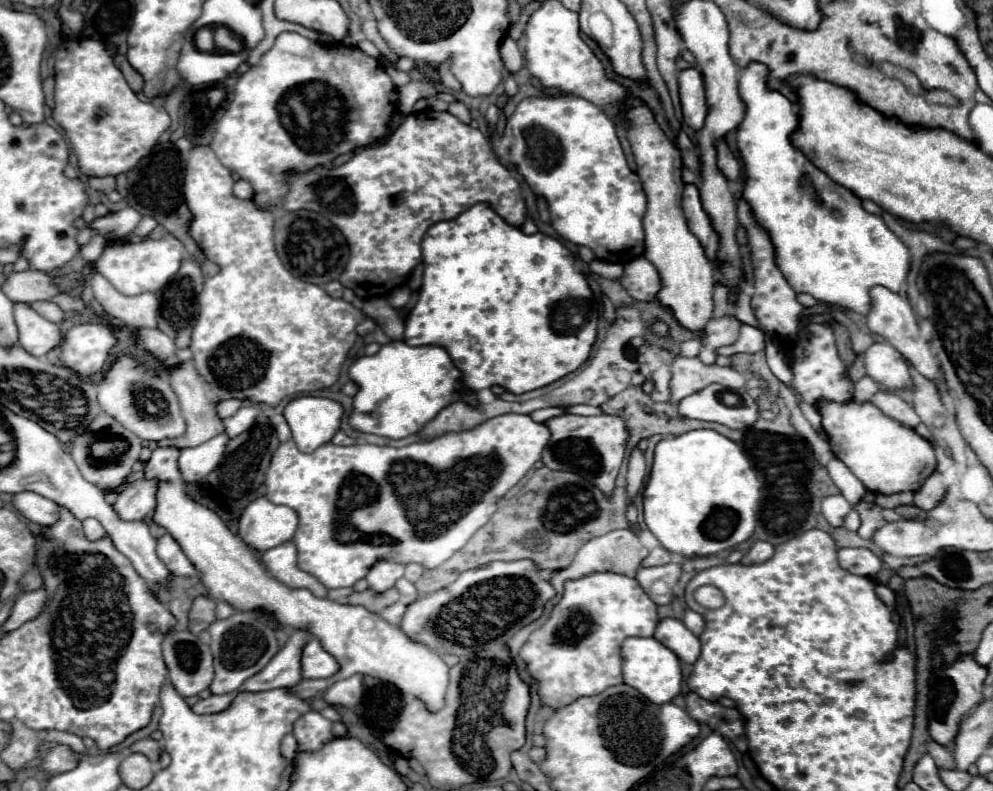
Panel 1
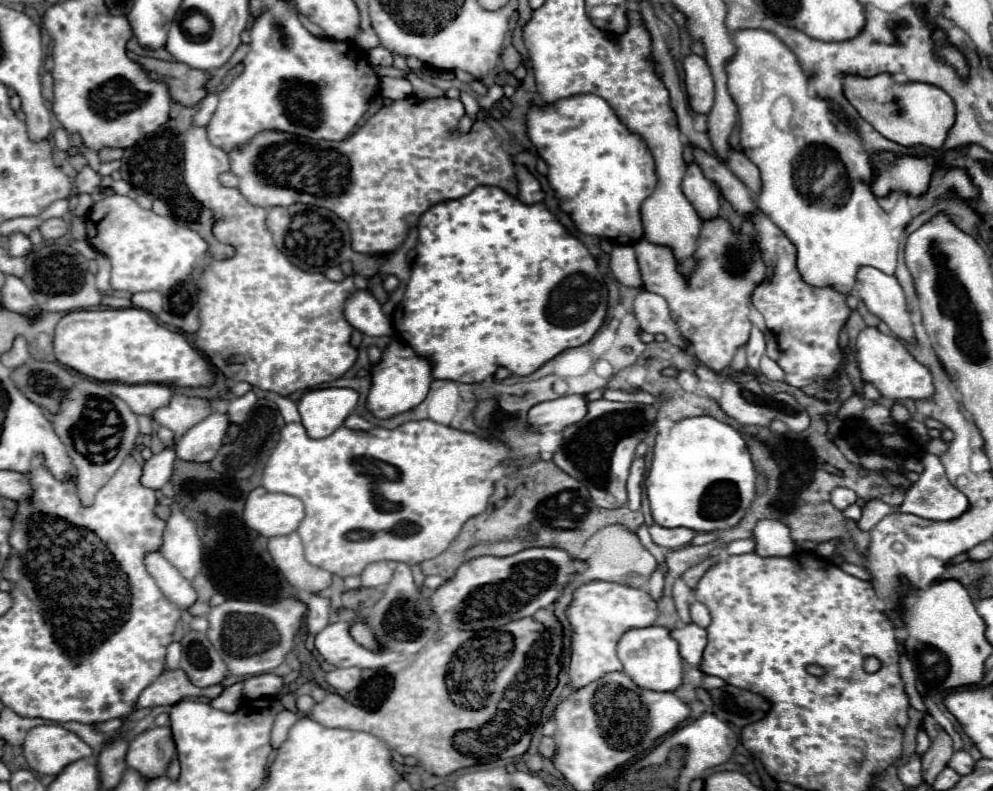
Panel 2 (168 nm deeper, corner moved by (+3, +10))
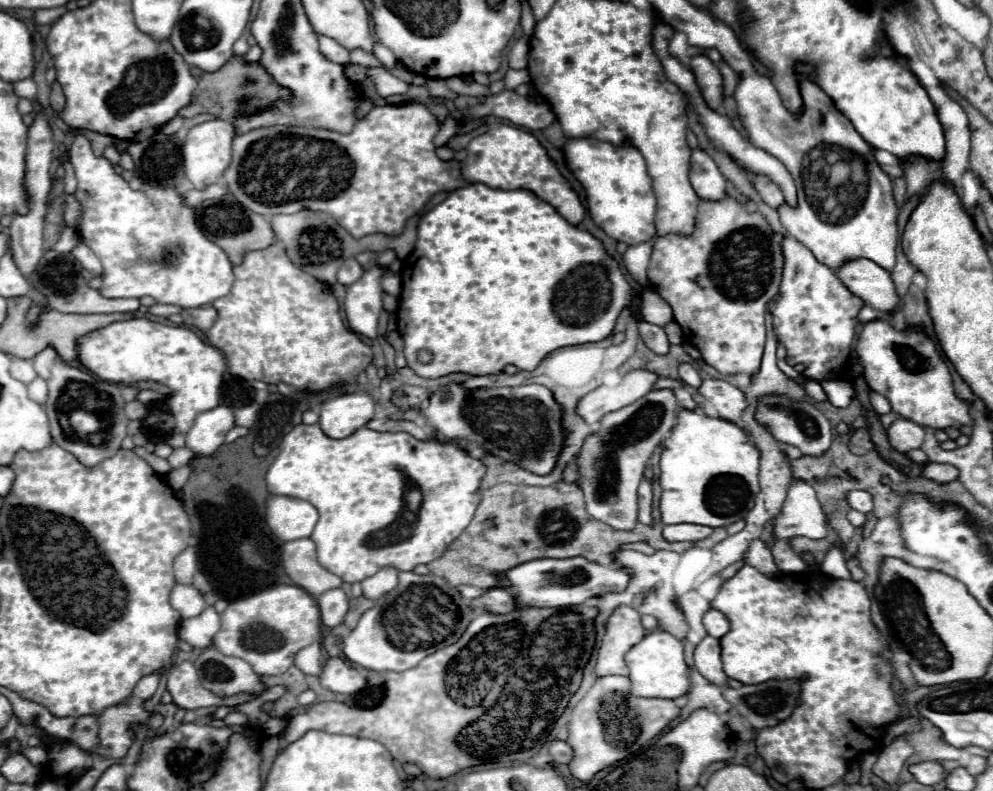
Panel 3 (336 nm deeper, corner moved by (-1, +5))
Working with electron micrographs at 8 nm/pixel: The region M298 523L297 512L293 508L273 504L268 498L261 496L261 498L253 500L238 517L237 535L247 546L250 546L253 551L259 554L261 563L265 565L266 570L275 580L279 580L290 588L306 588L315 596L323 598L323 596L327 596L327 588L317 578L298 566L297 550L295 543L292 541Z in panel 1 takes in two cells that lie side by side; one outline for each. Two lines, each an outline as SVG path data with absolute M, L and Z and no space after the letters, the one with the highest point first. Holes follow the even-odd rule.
M261 496L253 500L238 517L237 535L260 554L292 541L298 523L297 512L293 508L273 504Z
M293 541L265 550L259 554L259 557L275 580L290 588L306 588L321 598L327 596L327 588L317 578L299 568L297 550Z

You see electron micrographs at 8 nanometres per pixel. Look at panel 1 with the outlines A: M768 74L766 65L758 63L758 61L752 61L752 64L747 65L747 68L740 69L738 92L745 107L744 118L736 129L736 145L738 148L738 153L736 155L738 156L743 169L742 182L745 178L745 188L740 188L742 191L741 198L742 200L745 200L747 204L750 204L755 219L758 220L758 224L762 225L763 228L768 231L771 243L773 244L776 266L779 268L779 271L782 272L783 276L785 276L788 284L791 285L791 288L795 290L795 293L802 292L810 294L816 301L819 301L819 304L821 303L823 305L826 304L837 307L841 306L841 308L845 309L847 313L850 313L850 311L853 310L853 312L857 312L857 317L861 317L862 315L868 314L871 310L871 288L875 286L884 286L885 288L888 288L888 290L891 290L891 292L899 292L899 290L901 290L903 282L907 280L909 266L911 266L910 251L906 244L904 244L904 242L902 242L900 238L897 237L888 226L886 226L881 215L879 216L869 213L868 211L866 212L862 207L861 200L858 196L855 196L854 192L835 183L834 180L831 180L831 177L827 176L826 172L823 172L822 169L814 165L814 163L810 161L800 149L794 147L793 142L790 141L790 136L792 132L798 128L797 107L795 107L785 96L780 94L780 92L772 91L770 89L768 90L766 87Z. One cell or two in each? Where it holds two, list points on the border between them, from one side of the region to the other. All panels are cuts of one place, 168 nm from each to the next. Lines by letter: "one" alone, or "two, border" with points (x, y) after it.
A: one

